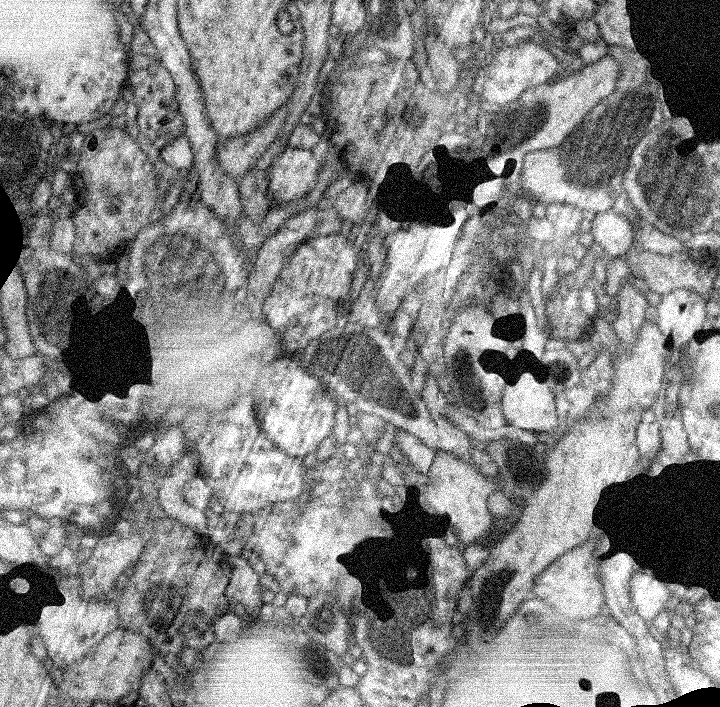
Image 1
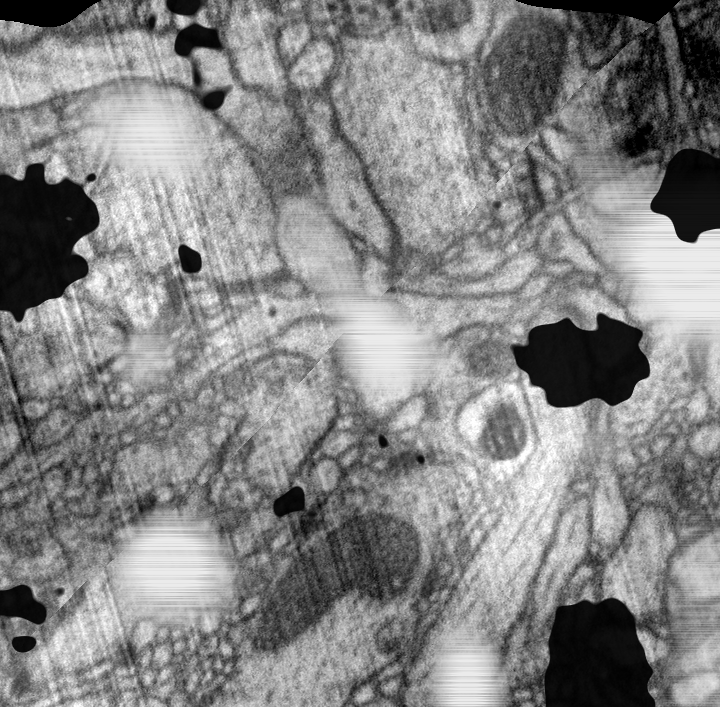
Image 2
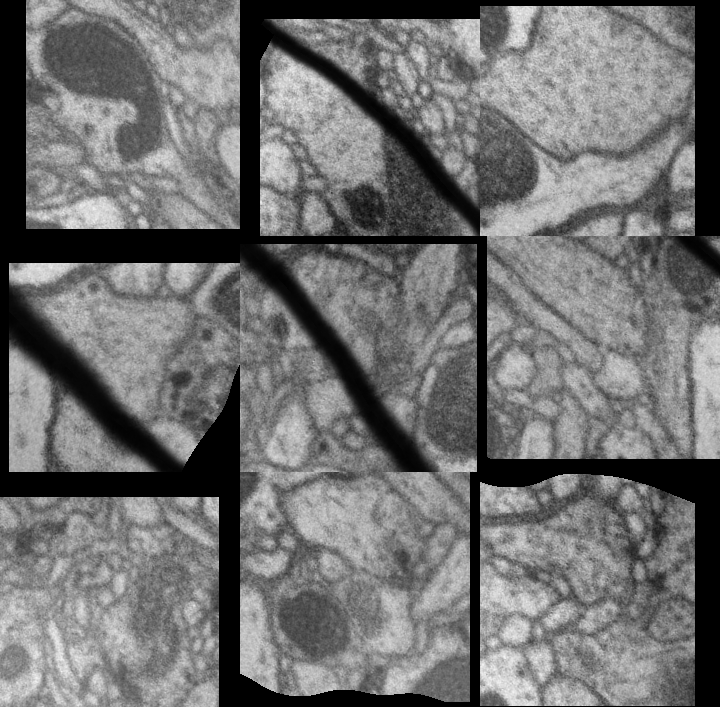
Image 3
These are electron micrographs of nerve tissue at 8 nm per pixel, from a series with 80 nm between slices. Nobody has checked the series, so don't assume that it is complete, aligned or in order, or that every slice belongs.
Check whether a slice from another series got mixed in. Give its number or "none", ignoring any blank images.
1

